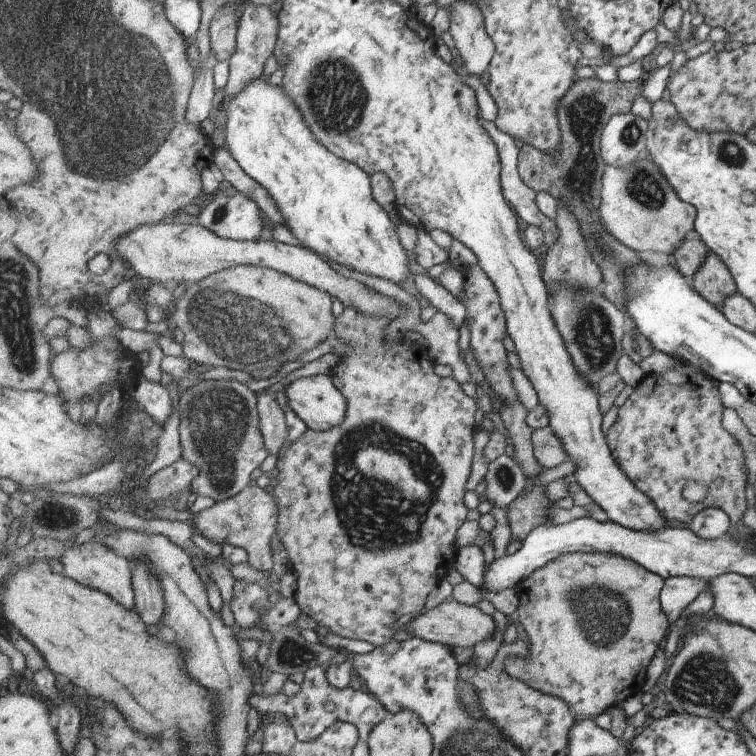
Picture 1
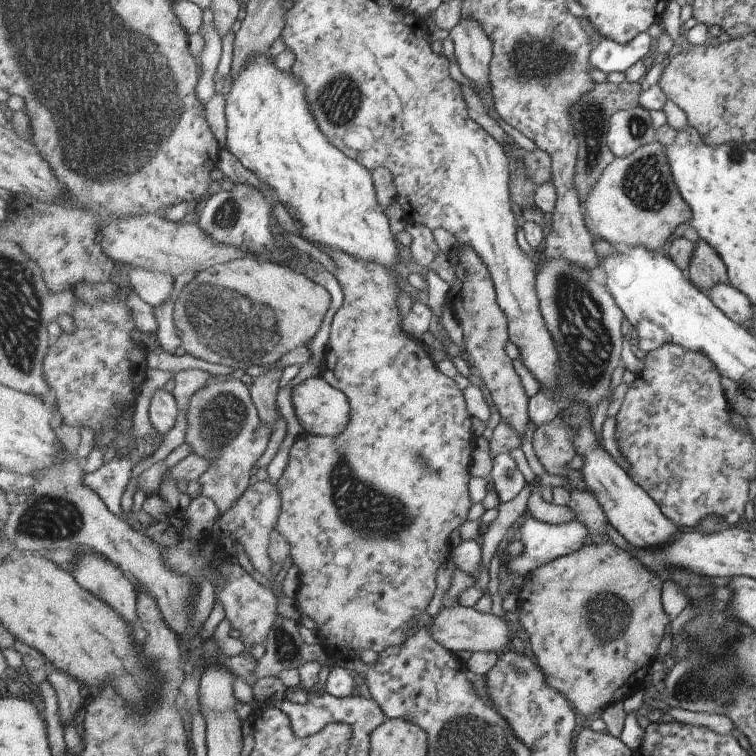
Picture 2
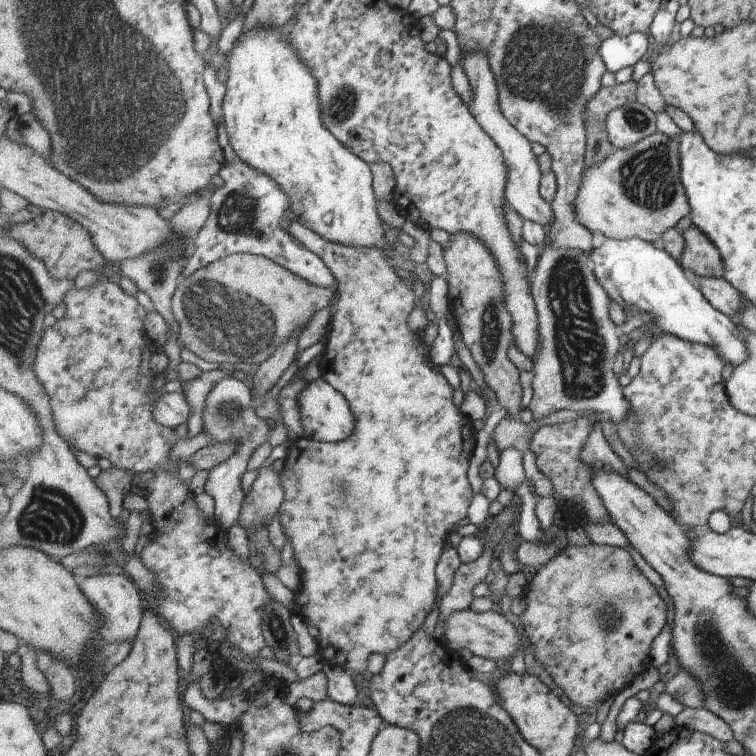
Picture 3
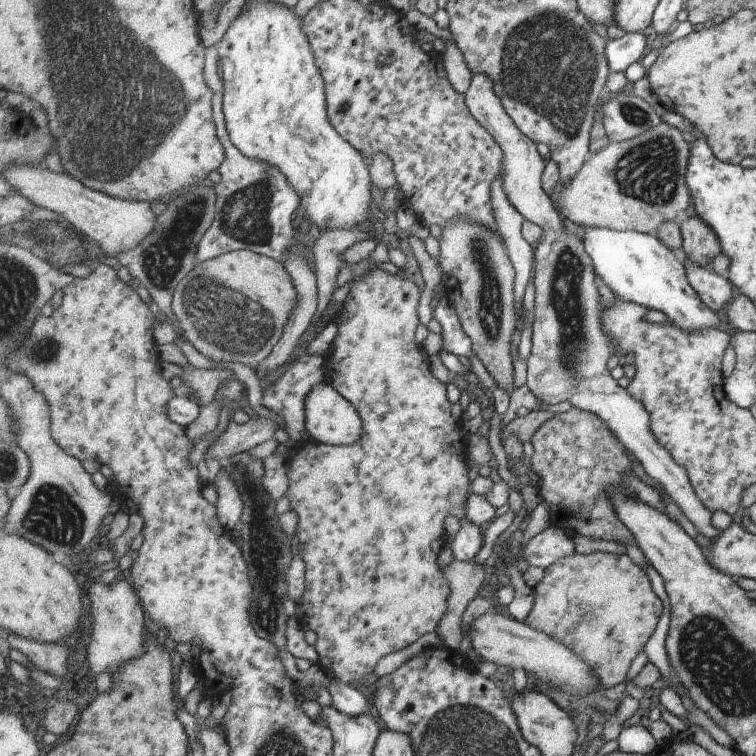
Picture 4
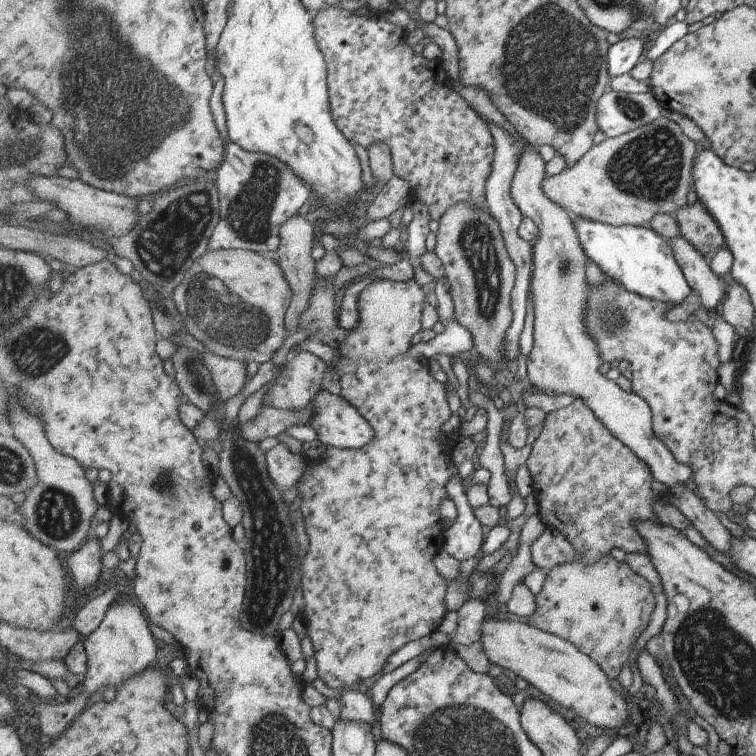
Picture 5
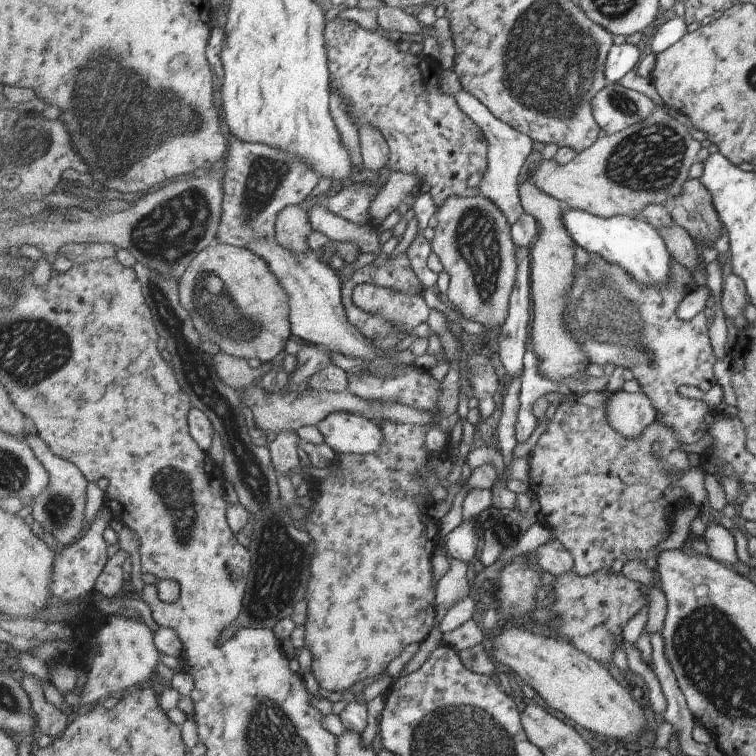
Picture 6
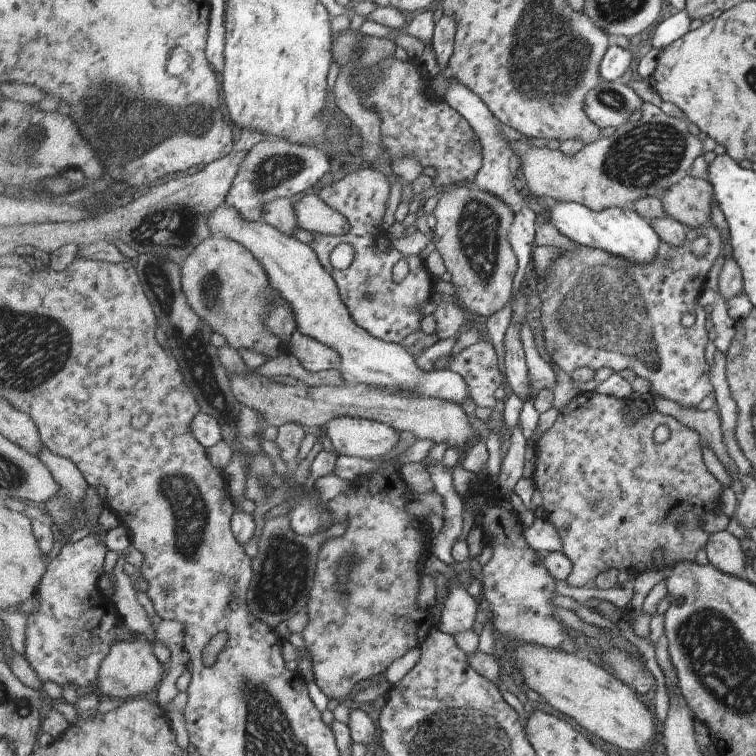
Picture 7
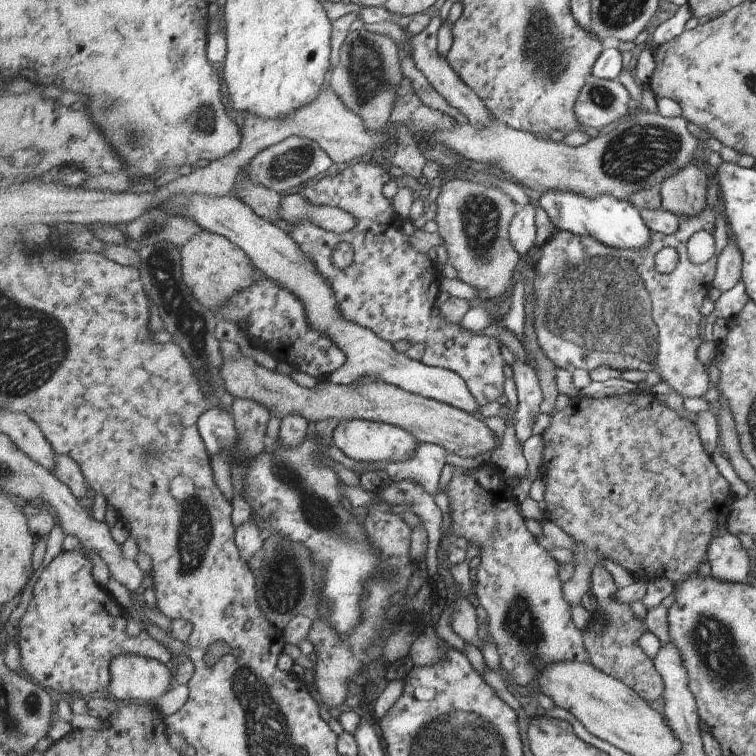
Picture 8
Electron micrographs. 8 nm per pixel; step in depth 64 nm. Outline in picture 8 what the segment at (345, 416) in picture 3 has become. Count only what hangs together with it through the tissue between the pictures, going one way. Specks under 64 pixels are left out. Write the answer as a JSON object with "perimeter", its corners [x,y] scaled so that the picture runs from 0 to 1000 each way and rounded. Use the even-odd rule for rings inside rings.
{"perimeter":[[[456,554],[448,557],[440,569],[440,587],[470,610],[519,608],[519,611],[524,611],[541,608],[549,603],[544,603],[544,601],[546,601],[552,586],[554,585],[550,578],[534,566],[501,557]]]}

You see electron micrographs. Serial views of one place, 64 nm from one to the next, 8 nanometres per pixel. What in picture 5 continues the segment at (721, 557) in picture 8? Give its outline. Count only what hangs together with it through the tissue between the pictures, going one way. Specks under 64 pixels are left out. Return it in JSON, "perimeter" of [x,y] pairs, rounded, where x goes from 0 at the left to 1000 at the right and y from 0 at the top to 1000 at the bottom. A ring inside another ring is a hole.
{"perimeter":[[[697,193],[697,201],[687,212],[684,230],[679,235],[679,262],[693,286],[702,288],[714,303],[714,315],[705,325],[704,398],[706,402],[706,459],[697,478],[698,501],[716,520],[729,524],[757,522],[776,529],[800,565],[816,577],[835,597],[861,616],[870,638],[884,643],[881,655],[917,694],[933,716],[955,733],[964,733],[966,705],[954,694],[942,676],[922,659],[909,643],[917,619],[914,614],[896,610],[890,598],[869,579],[865,571],[864,545],[851,524],[828,519],[795,492],[798,474],[792,455],[776,439],[776,399],[784,380],[776,373],[776,336],[772,333],[758,288],[747,275],[731,267],[718,251],[722,216],[708,194]]]}

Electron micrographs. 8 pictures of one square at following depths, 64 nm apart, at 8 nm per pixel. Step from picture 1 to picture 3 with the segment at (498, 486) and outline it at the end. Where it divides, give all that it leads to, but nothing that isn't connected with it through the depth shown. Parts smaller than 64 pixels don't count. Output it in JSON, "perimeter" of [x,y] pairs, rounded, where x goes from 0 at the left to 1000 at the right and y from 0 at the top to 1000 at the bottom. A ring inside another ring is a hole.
{"perimeter":[[[684,593],[663,598],[653,630],[661,646],[671,646],[680,652],[697,635],[692,622],[692,598],[687,598]]]}

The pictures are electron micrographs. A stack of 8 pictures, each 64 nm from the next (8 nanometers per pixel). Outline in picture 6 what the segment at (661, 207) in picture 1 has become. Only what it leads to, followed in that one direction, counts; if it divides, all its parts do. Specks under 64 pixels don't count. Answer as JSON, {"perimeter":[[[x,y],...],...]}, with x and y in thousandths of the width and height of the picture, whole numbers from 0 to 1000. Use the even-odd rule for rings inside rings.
{"perimeter":[[[870,143],[851,161],[810,179],[798,177],[782,196],[763,204],[749,218],[741,218],[733,208],[710,212],[702,222],[702,231],[718,254],[742,266],[749,275],[776,279],[802,290],[824,284],[843,290],[851,288],[849,282],[857,272],[885,272],[889,263],[905,254],[926,196],[923,180],[914,167],[896,159],[882,146]]]}

